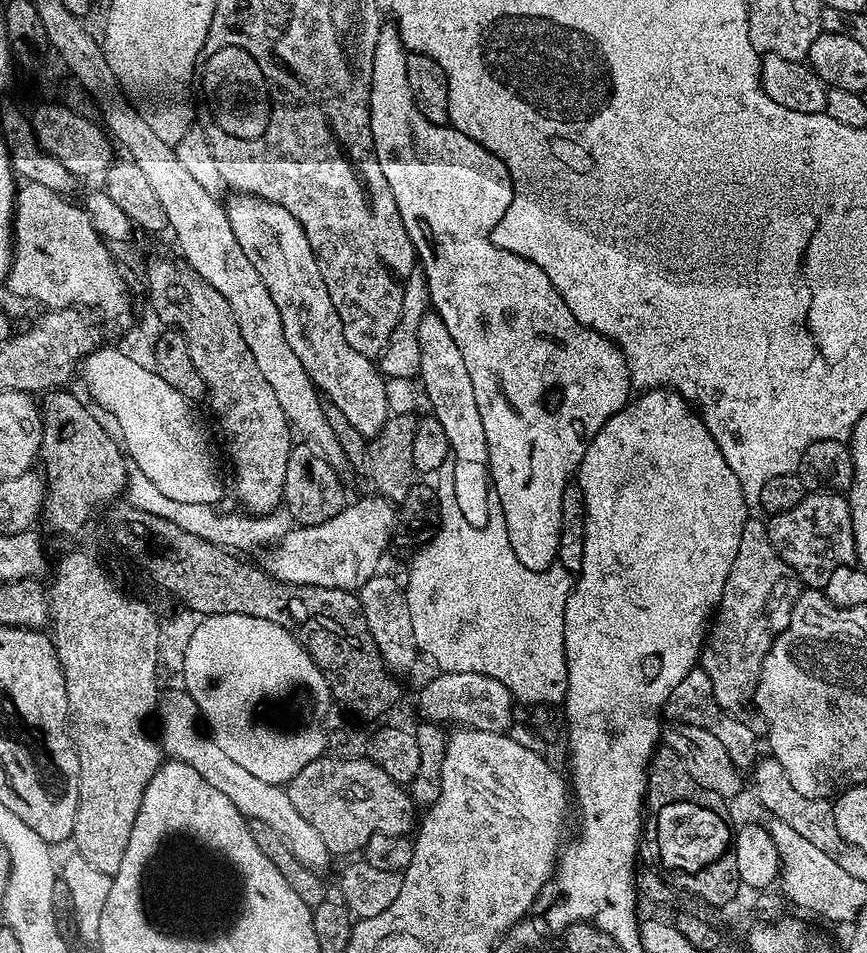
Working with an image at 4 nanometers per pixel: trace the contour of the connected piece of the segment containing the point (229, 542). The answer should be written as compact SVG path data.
M134 466L128 469L126 500L138 510L146 510L146 514L158 514L158 518L170 518L174 526L182 526L182 530L190 530L190 534L198 534L198 538L206 538L206 542L214 542L222 549L235 550L240 554L248 554L244 552L250 551L251 548L263 549L265 546L275 544L288 533L290 527L289 517L280 510L269 512L267 516L255 517L240 510L220 513L216 512L220 510L211 504L178 502L174 498L166 498L166 494L162 494L162 490L154 487L154 482L150 482L150 478L146 478L146 474L142 474L142 470Z

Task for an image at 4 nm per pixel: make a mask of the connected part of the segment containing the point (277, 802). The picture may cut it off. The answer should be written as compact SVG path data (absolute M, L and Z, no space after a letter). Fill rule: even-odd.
M187 690L179 691L170 693L168 701L166 696L158 708L158 717L160 716L158 740L163 751L171 759L194 766L194 770L198 770L198 774L202 774L202 778L206 778L206 782L210 782L214 790L222 790L222 794L226 794L226 798L230 798L230 802L234 802L234 806L238 806L240 813L249 821L258 819L266 822L272 829L278 830L287 851L289 853L292 851L291 859L297 864L313 870L323 870L328 860L330 861L326 842L322 834L318 834L318 830L314 830L314 826L310 826L310 822L306 822L306 818L298 814L294 802L290 802L287 787L262 782L262 778L250 774L243 766L238 766L238 762L231 760L226 750L222 750L222 746L218 746L218 742L214 742L211 735L202 727L201 714L191 694Z

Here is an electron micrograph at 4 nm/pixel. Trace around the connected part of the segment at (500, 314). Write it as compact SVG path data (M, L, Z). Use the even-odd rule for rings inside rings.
M388 22L383 25L378 34L378 46L374 46L374 74L370 86L370 128L374 138L374 150L378 158L378 166L382 166L382 174L386 182L390 182L390 194L394 194L394 202L398 202L398 214L402 218L402 226L406 226L406 234L416 251L416 259L419 267L424 267L424 280L428 283L428 296L432 299L431 307L442 318L446 324L446 330L450 330L450 338L458 346L458 354L462 354L462 362L466 362L466 371L470 373L470 383L474 386L474 402L478 402L478 414L482 414L482 430L486 432L486 446L488 447L488 459L486 461L487 475L490 477L492 488L498 494L498 502L502 506L502 514L506 518L506 530L508 531L508 545L514 550L518 562L522 562L530 570L545 572L551 564L557 563L556 551L558 550L558 534L562 522L562 490L570 482L568 476L579 469L582 458L586 454L588 444L606 426L606 422L618 410L622 410L628 404L630 393L633 391L632 379L626 366L626 358L612 341L602 334L598 334L589 328L583 328L570 314L570 306L562 302L562 294L554 290L554 282L546 278L546 274L534 262L522 258L513 252L502 250L494 246L490 233L498 222L502 222L502 214L506 214L506 206L512 201L512 179L510 170L486 146L474 142L466 134L448 124L435 124L430 122L418 110L414 102L414 94L404 83L404 58L406 52L403 47L398 46L398 33L395 23Z

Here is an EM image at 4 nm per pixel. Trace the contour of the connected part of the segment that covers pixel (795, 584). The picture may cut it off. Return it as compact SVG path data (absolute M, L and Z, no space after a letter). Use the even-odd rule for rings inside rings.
M749 518L742 526L738 554L734 554L722 598L707 629L698 667L710 678L718 706L722 706L722 710L731 716L740 717L743 724L754 730L757 738L767 737L768 734L766 718L757 712L754 703L762 662L776 641L776 636L786 630L801 591L799 574L782 562L774 550L768 537L767 523L763 519Z

